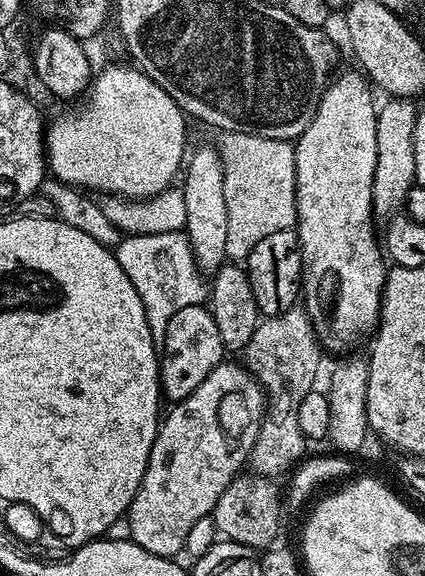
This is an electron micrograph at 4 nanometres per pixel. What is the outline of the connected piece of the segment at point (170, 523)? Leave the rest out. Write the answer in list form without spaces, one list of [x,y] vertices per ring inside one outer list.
[[[222,362],[217,368],[210,370],[210,374],[206,374],[206,382],[202,382],[202,386],[198,386],[198,390],[194,390],[194,394],[190,394],[185,400],[175,401],[169,407],[172,409],[169,412],[167,409],[166,415],[159,421],[146,474],[142,474],[142,482],[126,513],[130,526],[128,539],[150,554],[179,557],[184,552],[186,537],[194,527],[194,522],[198,522],[198,518],[203,516],[211,516],[226,486],[230,486],[235,476],[241,475],[243,468],[240,467],[249,463],[252,448],[260,433],[260,421],[266,411],[266,397],[264,389],[247,367],[239,363],[228,363]]]

